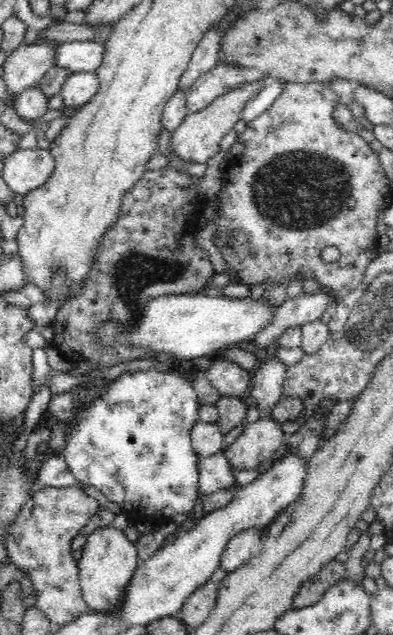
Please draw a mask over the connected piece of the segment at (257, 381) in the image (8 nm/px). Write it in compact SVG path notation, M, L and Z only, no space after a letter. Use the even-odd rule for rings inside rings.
M275 356L258 368L251 378L251 388L247 393L249 402L254 402L261 415L270 415L274 406L283 397L282 386L286 380L288 367Z

